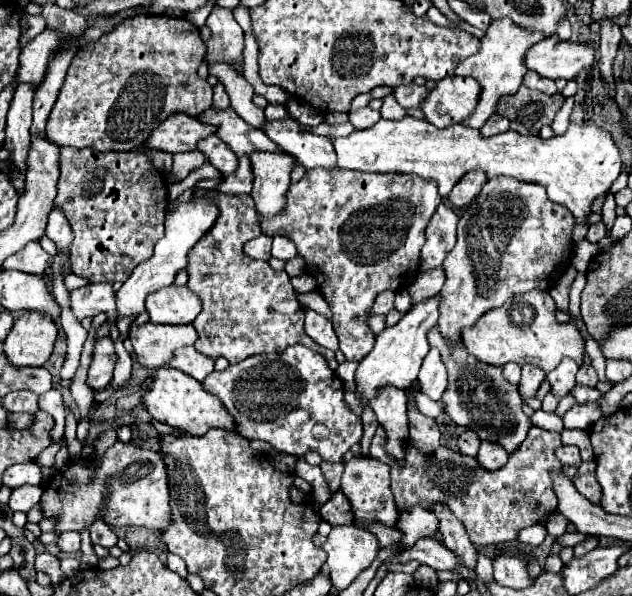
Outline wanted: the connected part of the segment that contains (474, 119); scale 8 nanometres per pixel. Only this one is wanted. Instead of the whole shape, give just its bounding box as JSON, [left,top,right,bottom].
[456,18,544,128]

